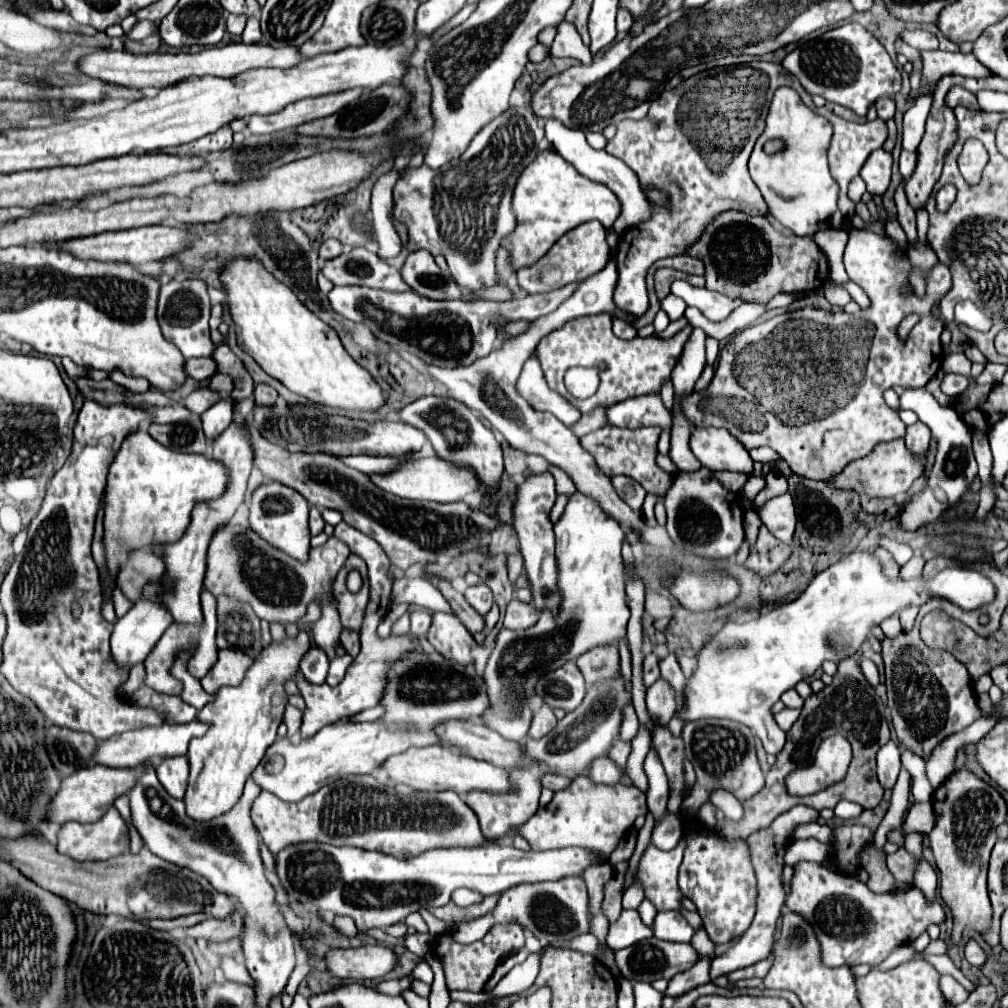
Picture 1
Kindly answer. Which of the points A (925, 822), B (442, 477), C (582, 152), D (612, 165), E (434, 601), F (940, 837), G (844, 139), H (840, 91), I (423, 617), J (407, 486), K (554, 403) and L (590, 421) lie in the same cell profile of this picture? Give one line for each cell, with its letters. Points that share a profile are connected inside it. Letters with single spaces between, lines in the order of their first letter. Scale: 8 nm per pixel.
A
B J
C D
E
F
G
H
I
K
L

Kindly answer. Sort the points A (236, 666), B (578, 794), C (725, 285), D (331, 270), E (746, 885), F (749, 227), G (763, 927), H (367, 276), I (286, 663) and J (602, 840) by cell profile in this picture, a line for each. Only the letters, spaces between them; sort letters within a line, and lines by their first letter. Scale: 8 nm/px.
A
B J
C F
D H
E
G
I

